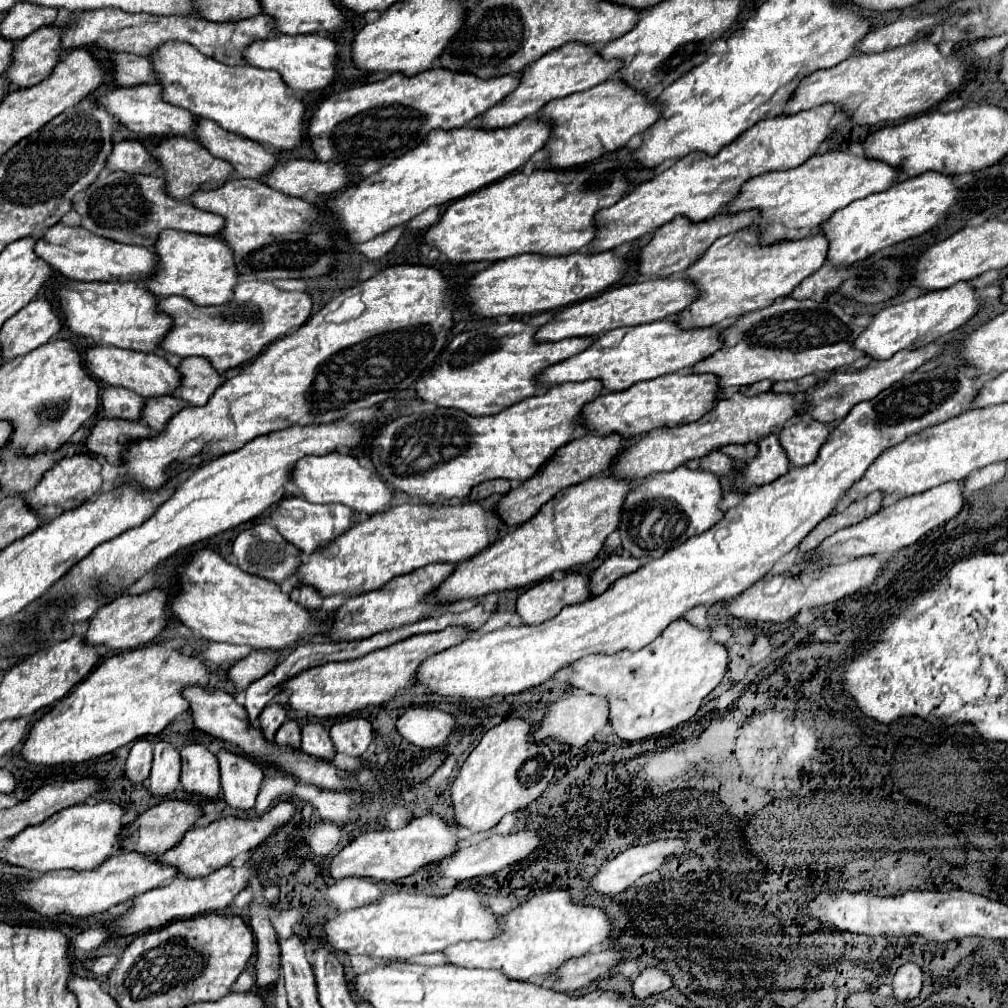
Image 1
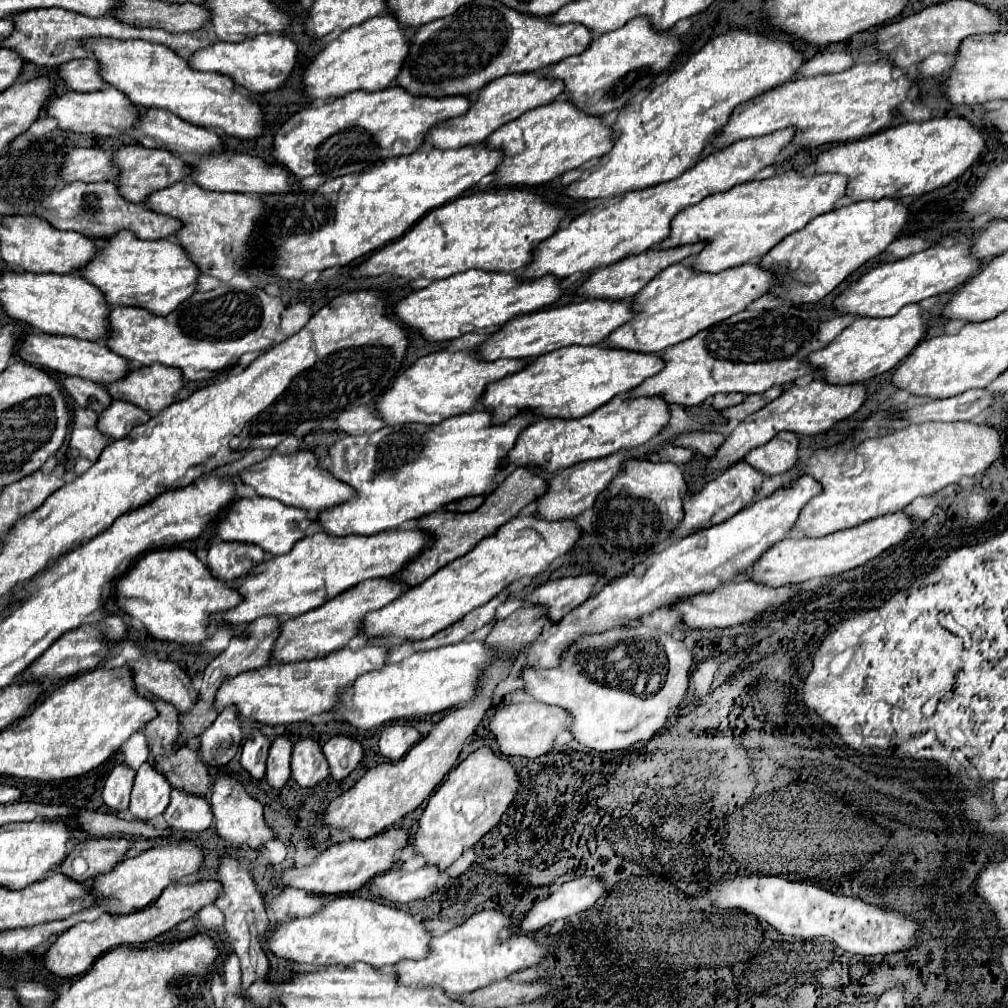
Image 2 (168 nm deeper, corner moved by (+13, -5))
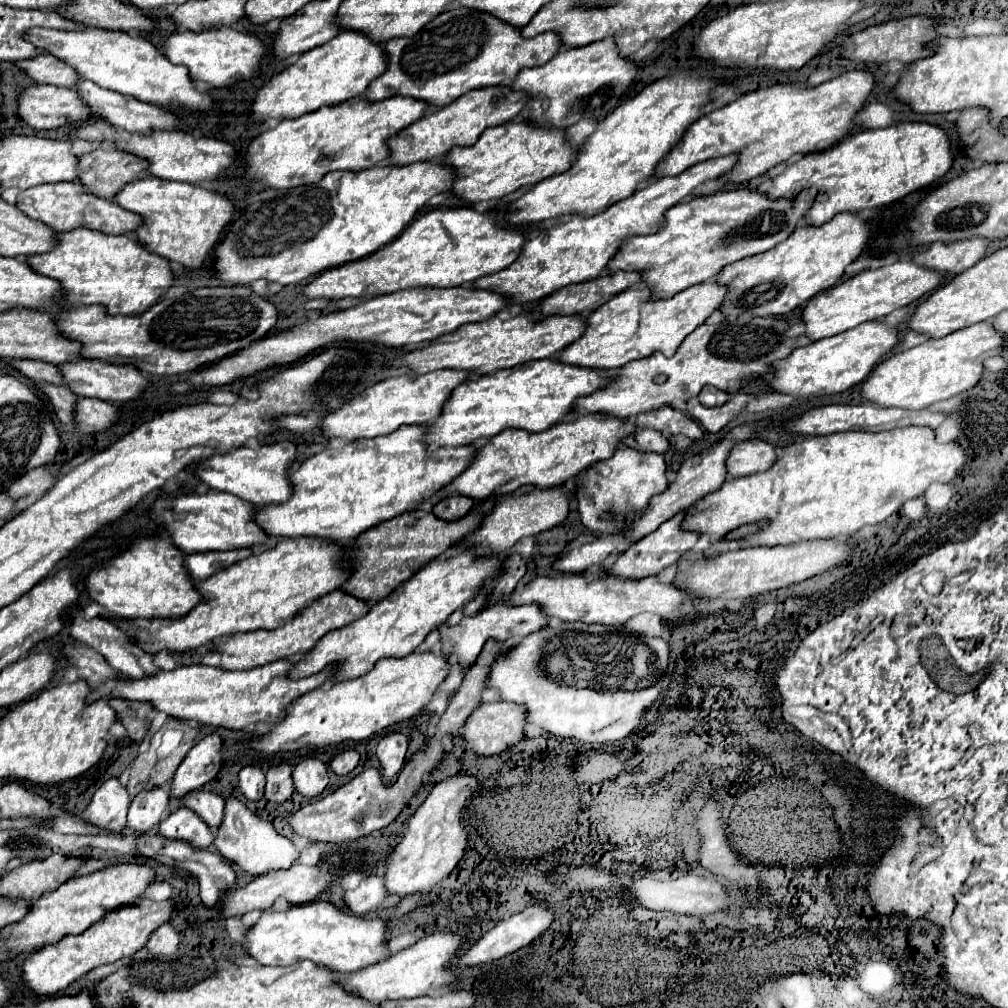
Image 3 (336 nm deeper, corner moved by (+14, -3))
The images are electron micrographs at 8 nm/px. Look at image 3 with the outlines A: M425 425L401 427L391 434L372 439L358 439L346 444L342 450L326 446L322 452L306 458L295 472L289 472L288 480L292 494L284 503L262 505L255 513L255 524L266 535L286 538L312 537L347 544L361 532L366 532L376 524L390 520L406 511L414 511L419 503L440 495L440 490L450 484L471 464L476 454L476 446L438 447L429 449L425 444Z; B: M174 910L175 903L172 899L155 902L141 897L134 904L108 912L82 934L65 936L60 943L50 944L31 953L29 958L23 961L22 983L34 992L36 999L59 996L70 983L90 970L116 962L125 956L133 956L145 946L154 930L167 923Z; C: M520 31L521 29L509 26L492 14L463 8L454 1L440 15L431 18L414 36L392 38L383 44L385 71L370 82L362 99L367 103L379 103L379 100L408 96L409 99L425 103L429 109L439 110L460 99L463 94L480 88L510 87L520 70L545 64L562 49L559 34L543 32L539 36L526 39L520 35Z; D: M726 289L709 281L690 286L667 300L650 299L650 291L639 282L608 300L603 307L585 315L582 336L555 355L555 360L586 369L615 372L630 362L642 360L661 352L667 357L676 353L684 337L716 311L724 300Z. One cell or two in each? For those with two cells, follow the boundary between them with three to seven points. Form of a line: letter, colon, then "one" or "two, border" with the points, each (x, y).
A: one
B: one
C: one
D: one

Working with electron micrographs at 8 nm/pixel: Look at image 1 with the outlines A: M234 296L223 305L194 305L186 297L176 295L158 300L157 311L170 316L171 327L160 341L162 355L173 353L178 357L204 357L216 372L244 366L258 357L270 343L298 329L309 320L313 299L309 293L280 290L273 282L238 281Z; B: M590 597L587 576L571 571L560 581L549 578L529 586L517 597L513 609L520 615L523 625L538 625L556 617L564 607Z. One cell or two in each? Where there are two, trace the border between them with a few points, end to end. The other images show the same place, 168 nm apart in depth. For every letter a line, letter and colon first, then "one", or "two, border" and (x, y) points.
A: one
B: one

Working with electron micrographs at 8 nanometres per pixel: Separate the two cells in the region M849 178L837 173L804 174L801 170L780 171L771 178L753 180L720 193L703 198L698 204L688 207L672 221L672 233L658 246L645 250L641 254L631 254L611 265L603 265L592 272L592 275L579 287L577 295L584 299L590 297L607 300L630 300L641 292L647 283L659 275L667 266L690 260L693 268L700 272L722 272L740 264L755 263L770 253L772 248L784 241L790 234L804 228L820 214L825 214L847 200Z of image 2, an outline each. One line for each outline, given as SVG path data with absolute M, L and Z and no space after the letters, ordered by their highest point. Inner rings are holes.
M801 170L780 171L771 178L753 180L720 193L711 194L703 198L698 204L688 207L672 221L672 233L668 239L658 245L658 248L671 248L684 244L695 244L704 241L705 248L690 262L700 272L722 272L727 268L734 268L740 264L755 263L770 253L772 248L784 241L790 234L804 228L808 222L813 221L820 214L825 214L847 200L849 178L837 173L804 174Z
M704 241L671 248L658 248L658 246L654 246L650 250L641 252L641 254L631 254L614 264L603 265L603 267L594 270L586 282L576 290L577 295L584 299L589 299L590 297L607 300L634 299L634 296L641 292L641 290L647 286L647 283L651 282L651 280L659 275L662 270L665 270L667 266L697 257L705 246L706 243L704 243Z

